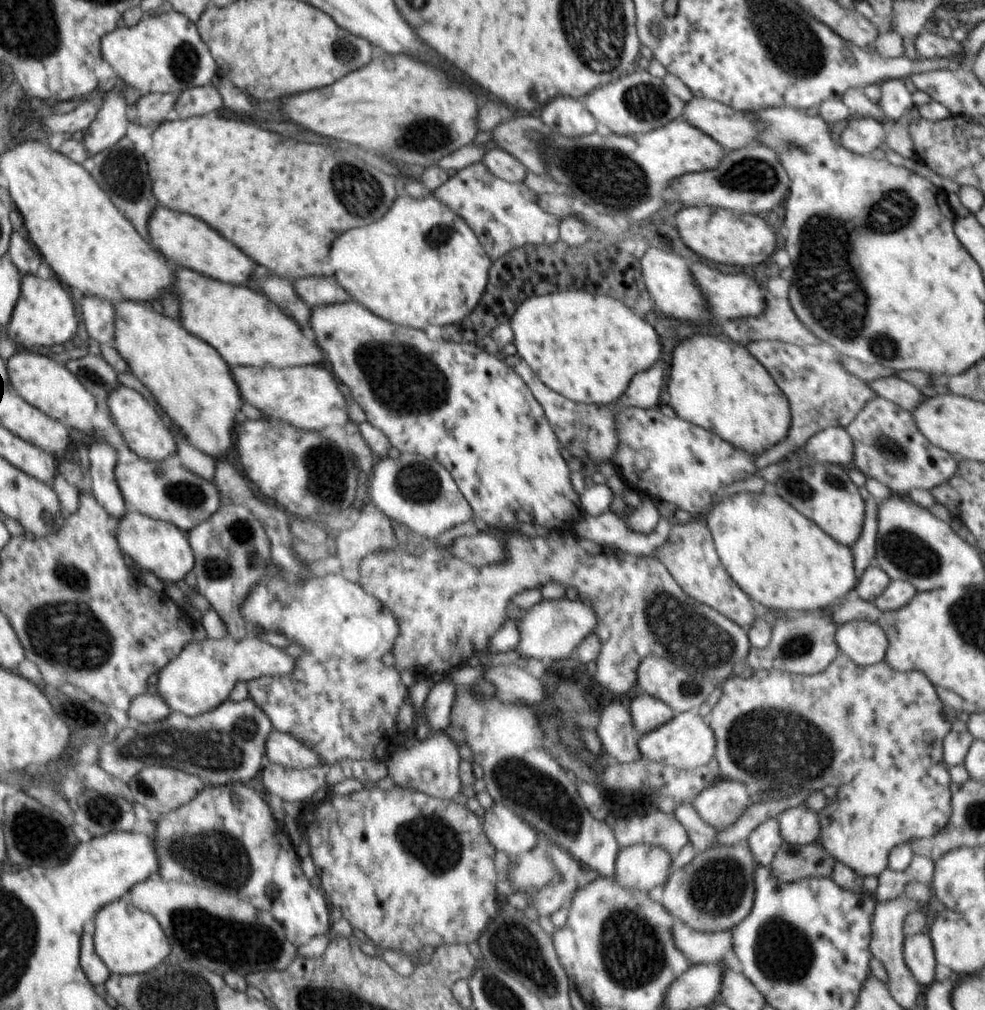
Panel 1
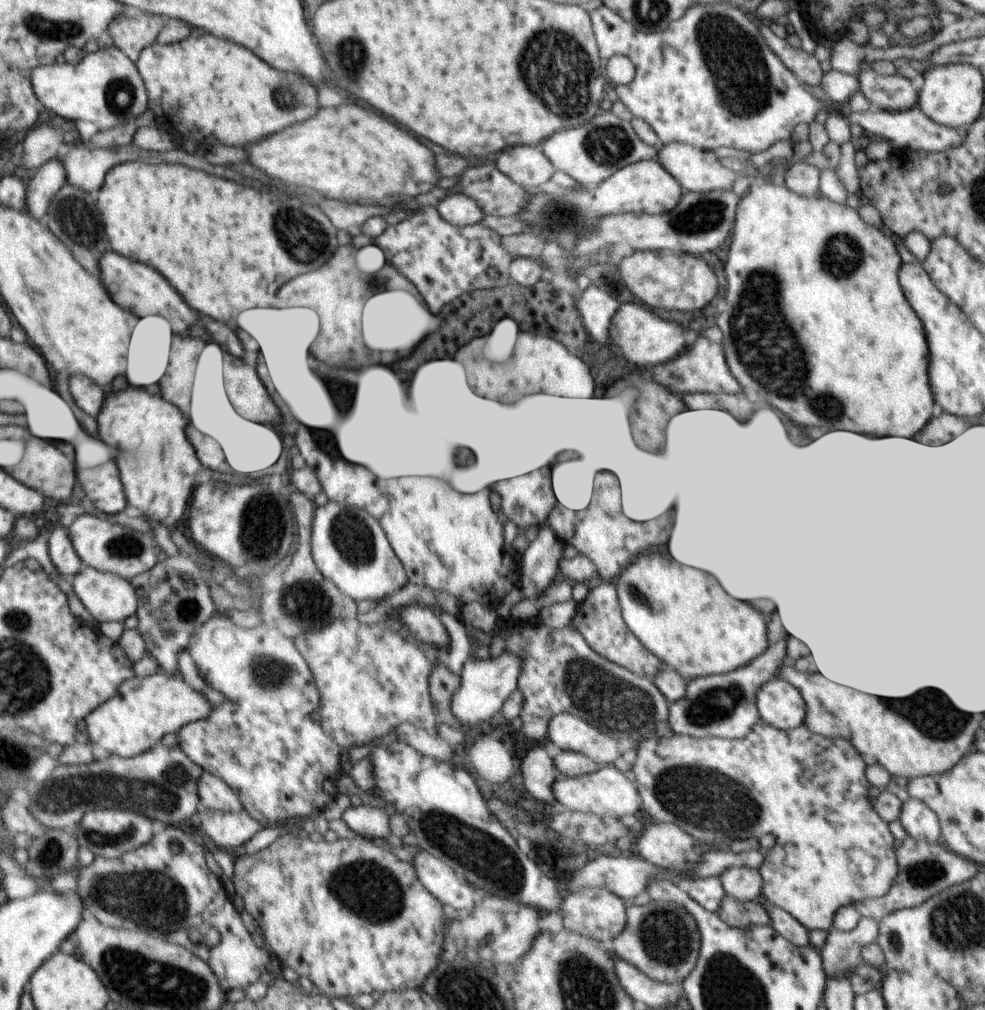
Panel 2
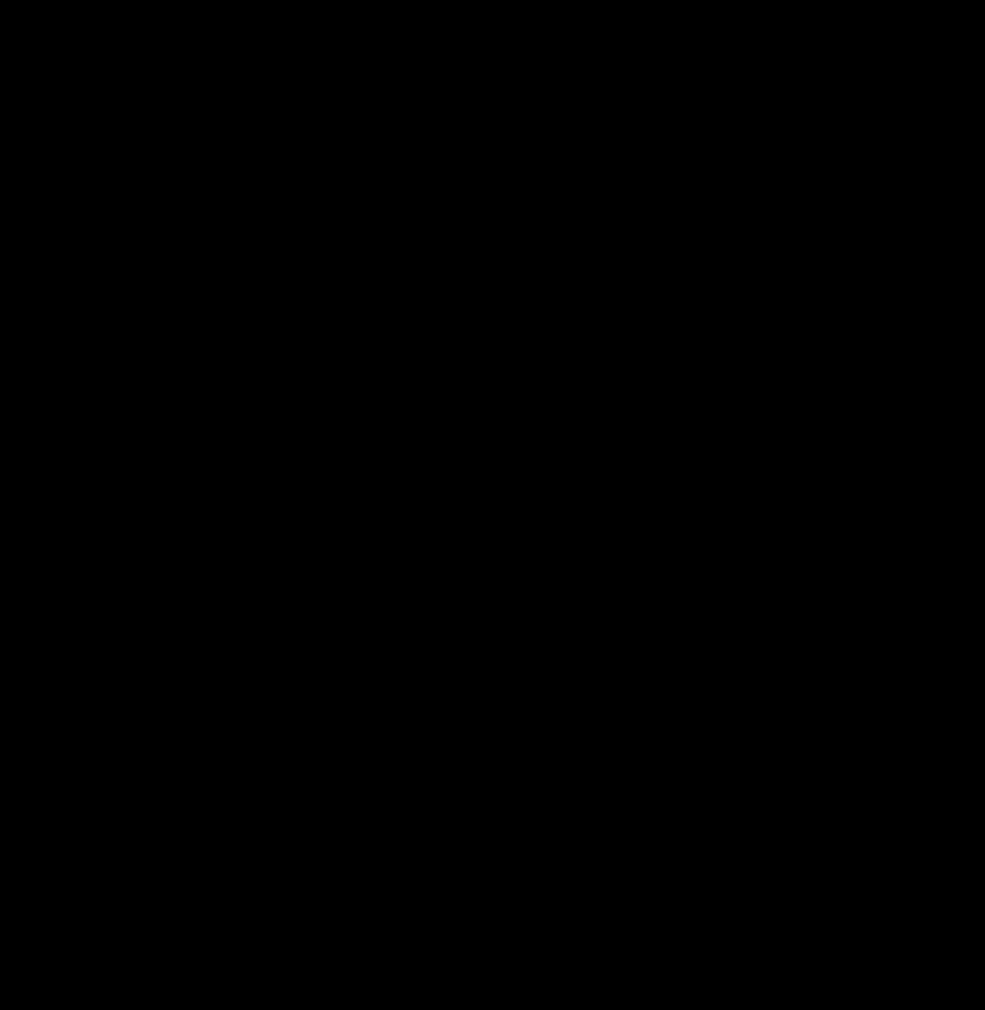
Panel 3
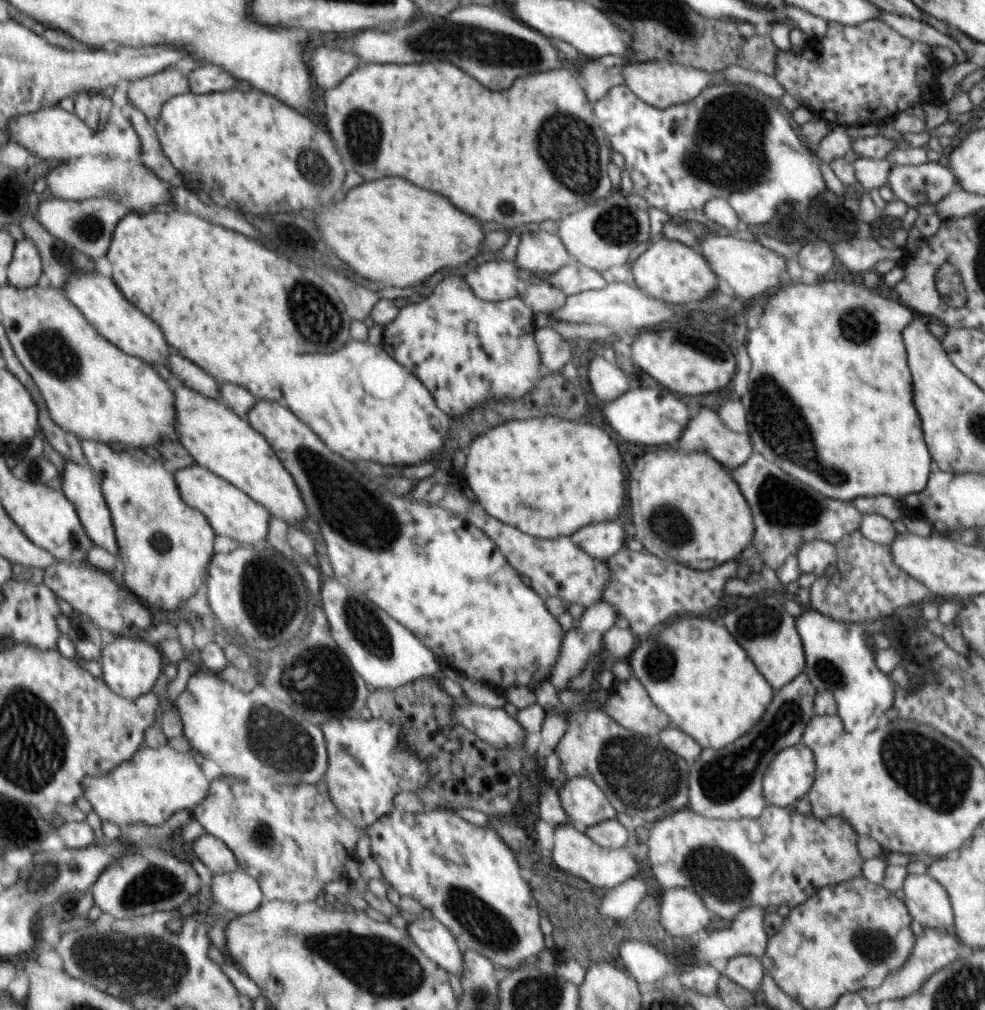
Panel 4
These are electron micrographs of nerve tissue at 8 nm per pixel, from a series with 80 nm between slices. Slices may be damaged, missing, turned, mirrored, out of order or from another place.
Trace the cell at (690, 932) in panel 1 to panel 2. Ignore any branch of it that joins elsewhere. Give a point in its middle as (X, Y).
(648, 995)

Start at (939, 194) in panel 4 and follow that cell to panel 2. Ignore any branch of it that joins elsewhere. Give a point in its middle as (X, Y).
(894, 94)

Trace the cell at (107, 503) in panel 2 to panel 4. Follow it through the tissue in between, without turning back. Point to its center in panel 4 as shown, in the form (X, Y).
(86, 494)

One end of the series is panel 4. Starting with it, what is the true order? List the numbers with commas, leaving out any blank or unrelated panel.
4, 2, 1

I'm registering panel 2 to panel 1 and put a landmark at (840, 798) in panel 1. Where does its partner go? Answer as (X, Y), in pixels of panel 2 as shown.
(782, 851)

